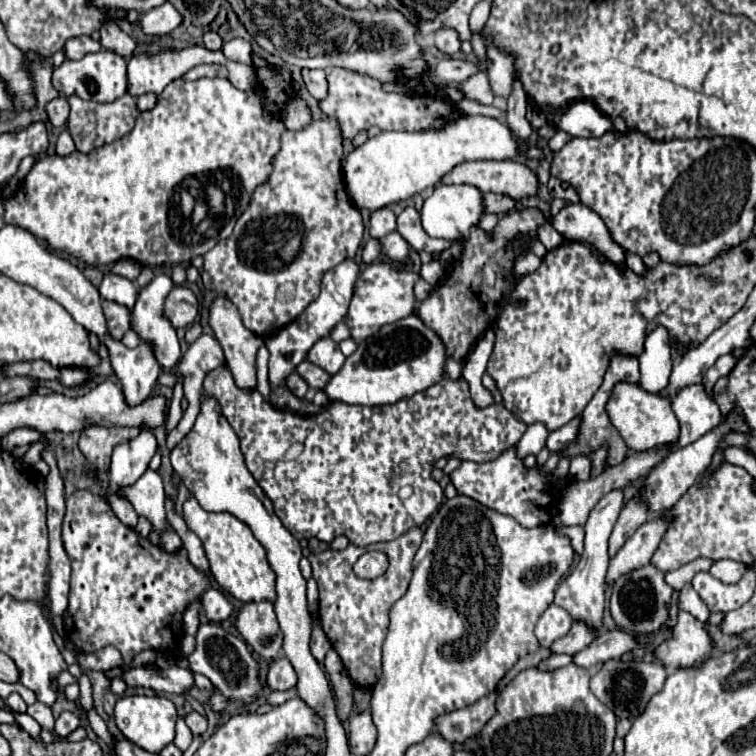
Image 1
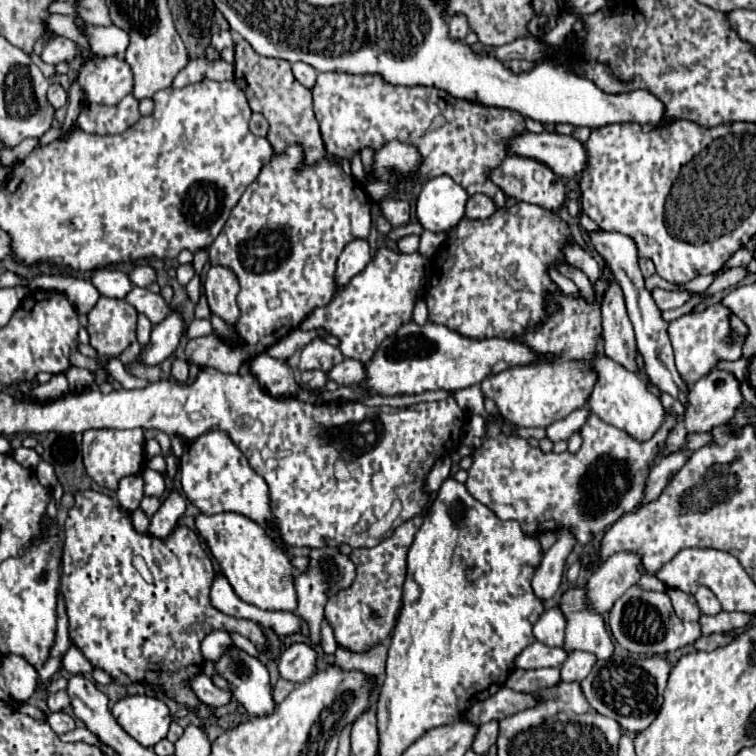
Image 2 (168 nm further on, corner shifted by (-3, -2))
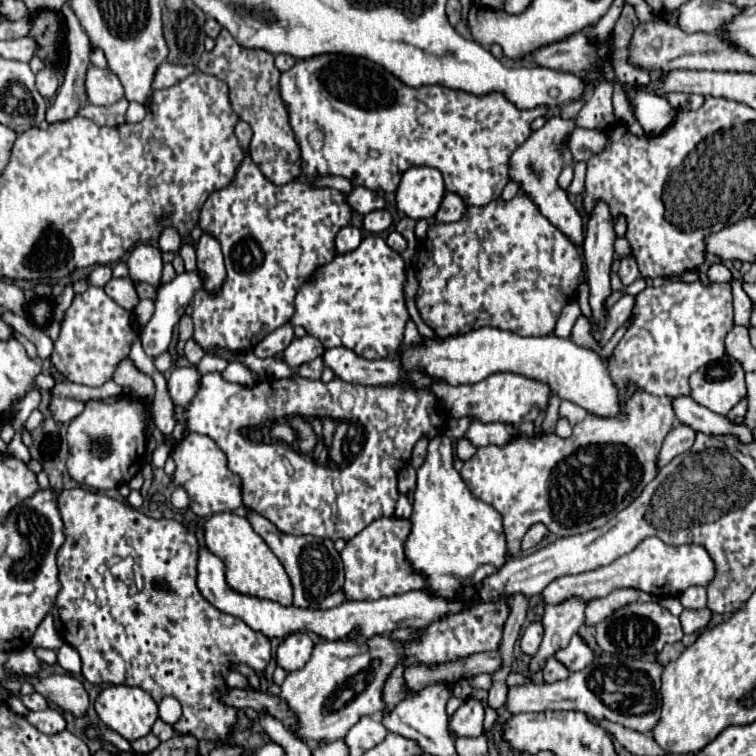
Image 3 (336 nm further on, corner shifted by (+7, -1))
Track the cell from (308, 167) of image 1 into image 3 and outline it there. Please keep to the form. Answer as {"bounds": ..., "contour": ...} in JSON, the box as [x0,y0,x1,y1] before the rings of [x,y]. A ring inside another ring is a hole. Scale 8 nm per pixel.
{"bounds":[194,120,352,353],"contour":[[[241,120],[236,123],[234,133],[245,151],[244,159],[236,169],[234,179],[226,187],[212,191],[200,209],[200,227],[220,241],[226,265],[226,279],[222,287],[216,293],[200,291],[194,299],[194,339],[206,353],[214,353],[216,347],[226,347],[238,353],[252,351],[256,343],[260,343],[268,333],[288,323],[294,315],[294,297],[300,283],[304,283],[304,279],[308,279],[308,275],[312,275],[318,265],[330,263],[334,259],[334,237],[342,227],[350,225],[352,217],[352,209],[348,207],[342,191],[314,189],[304,181],[292,181],[276,187],[272,181],[268,181],[250,159],[251,139],[240,139],[241,135],[246,137],[250,132],[251,127],[246,122]]]}

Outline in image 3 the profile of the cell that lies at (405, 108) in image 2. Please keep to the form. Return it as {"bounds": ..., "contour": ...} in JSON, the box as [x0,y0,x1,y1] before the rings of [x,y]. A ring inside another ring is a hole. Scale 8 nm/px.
{"bounds":[278,53,548,207],"contour":[[[324,53],[296,61],[292,69],[280,75],[278,87],[300,147],[302,175],[342,175],[350,179],[352,185],[362,185],[372,191],[380,187],[384,193],[394,193],[400,175],[408,167],[426,165],[436,167],[442,173],[446,191],[456,193],[466,205],[476,207],[484,207],[502,195],[502,189],[510,181],[510,155],[530,137],[532,121],[548,111],[544,105],[528,111],[518,109],[498,91],[472,95],[444,85],[408,87],[370,59],[338,53]],[[314,135],[318,135],[316,143]],[[368,149],[376,149],[378,155],[370,157]]]}

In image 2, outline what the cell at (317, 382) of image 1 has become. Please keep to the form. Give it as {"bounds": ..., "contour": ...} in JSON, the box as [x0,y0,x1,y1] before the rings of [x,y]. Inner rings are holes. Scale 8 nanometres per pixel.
{"bounds":[328,358,366,386],"contour":[[[344,358],[342,364],[336,364],[328,372],[328,380],[334,380],[340,386],[358,384],[358,380],[362,380],[362,376],[366,376],[366,372],[362,372],[362,362],[352,360],[352,358]]]}

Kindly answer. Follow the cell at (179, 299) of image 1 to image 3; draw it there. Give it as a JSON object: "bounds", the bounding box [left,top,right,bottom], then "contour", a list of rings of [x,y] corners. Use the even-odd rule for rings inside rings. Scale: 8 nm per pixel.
{"bounds":[104,277,138,311],"contour":[[[128,277],[122,279],[110,279],[104,285],[104,291],[108,297],[112,297],[120,307],[132,311],[138,303],[138,295],[136,295],[136,287],[132,285],[132,281]]]}

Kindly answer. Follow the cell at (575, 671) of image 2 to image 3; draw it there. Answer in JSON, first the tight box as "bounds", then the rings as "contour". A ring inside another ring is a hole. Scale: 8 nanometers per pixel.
{"bounds":[544,657,570,683],"contour":[[[554,657],[548,659],[548,663],[544,667],[544,681],[546,683],[556,683],[558,679],[566,679],[568,675],[570,675],[570,671],[560,661],[556,661]]]}

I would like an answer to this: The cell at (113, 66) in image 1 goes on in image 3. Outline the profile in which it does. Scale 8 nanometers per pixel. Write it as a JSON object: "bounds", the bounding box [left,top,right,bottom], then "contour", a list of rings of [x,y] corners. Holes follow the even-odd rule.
{"bounds":[86,67,124,105],"contour":[[[90,67],[86,75],[88,101],[92,105],[112,105],[124,97],[124,87],[120,79],[110,69]]]}

